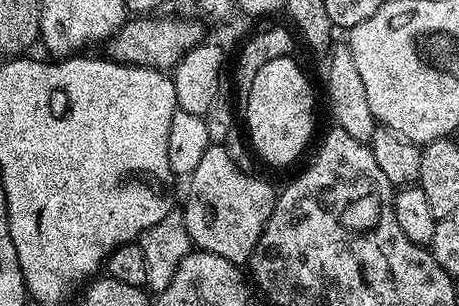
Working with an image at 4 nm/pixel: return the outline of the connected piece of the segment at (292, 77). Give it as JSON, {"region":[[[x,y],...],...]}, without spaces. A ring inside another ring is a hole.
{"region":[[[293,55],[272,58],[248,82],[246,92],[246,132],[258,156],[274,168],[290,164],[310,144],[314,136],[314,88]]]}

